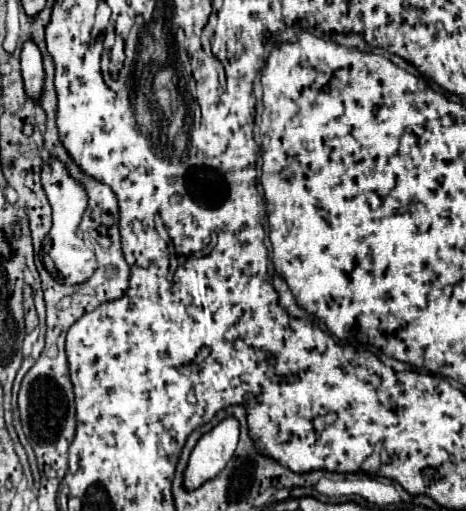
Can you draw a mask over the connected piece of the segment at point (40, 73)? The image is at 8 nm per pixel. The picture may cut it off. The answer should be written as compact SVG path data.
M27 40L21 48L21 74L27 96L37 102L43 94L45 84L45 70L43 70L43 58L33 40Z

